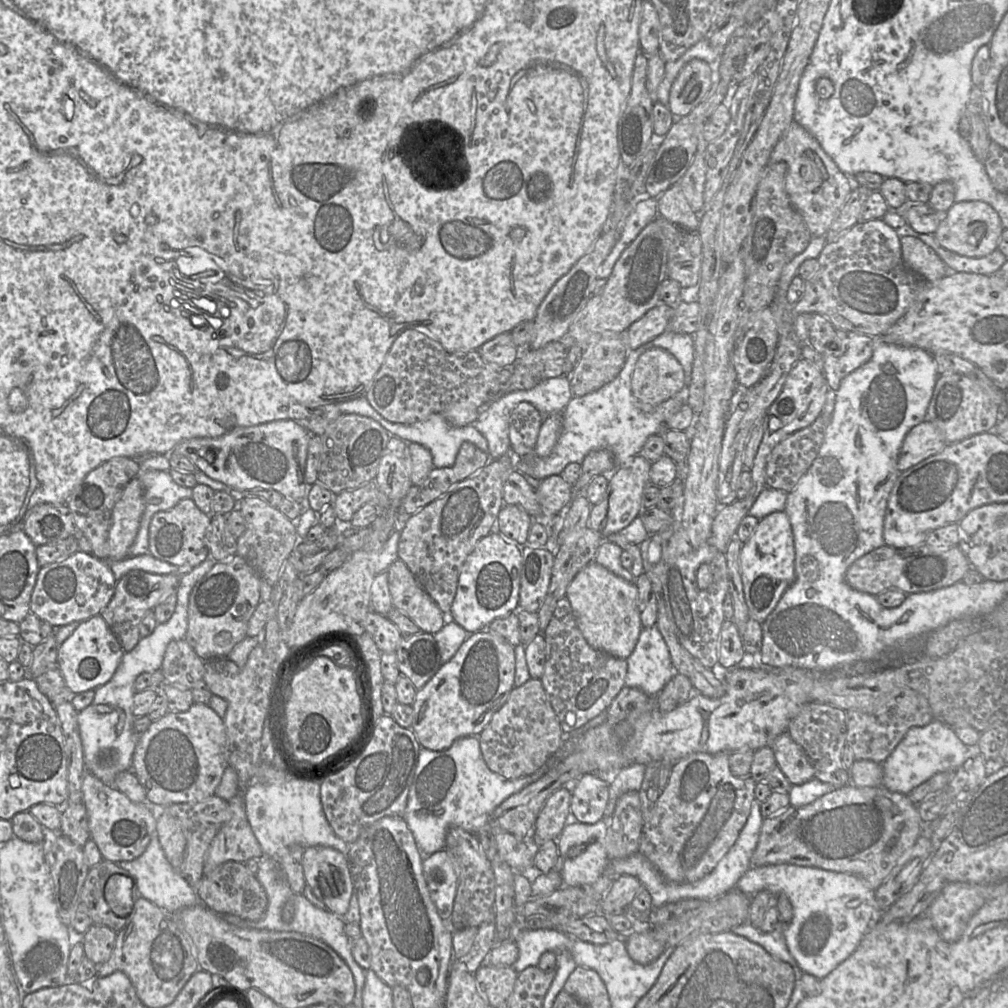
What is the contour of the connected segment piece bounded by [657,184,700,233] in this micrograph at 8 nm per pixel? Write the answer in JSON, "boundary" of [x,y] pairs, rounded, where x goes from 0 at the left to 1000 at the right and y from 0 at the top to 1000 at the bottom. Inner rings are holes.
{"boundary":[[[669,183],[652,196],[653,213],[685,230],[690,230],[693,213],[685,205],[674,183]]]}

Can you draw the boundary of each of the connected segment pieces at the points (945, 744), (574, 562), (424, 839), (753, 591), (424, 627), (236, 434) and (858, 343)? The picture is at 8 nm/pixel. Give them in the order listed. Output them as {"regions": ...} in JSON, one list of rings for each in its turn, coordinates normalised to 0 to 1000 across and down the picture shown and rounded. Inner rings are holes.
{"regions":[[[[926,713],[918,720],[903,722],[883,750],[875,756],[875,780],[885,786],[902,788],[927,768],[935,765],[947,766],[959,753],[965,753],[972,747],[969,738],[957,739],[944,721]]],[[[577,524],[564,530],[558,541],[552,543],[546,581],[534,606],[535,625],[540,628],[553,597],[562,591],[562,586],[570,571],[588,558],[598,533],[585,524]]],[[[474,730],[458,731],[442,744],[430,745],[418,741],[411,773],[407,781],[401,813],[420,848],[428,848],[441,841],[442,828],[446,820],[456,820],[474,828],[488,806],[504,791],[533,775],[543,766],[543,759],[527,769],[502,773],[487,765],[479,753]]],[[[778,507],[753,516],[745,533],[736,541],[733,560],[743,611],[756,619],[789,574],[788,534]]],[[[394,555],[384,567],[389,601],[407,613],[418,627],[434,628],[440,621],[439,607],[402,559]]],[[[273,417],[254,423],[235,424],[212,435],[188,435],[177,439],[170,449],[184,452],[206,473],[226,481],[230,485],[271,485],[284,494],[298,497],[305,494],[306,481],[302,469],[309,431],[293,417]]],[[[829,327],[828,346],[816,351],[816,371],[823,387],[830,388],[834,378],[865,354],[869,335],[844,328]]]]}

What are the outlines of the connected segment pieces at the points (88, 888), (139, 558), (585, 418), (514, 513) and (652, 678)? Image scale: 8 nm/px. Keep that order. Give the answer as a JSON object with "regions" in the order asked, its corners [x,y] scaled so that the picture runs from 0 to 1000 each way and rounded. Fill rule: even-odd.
{"regions":[[[[101,853],[89,860],[79,886],[79,895],[84,897],[92,918],[106,919],[114,925],[126,916],[128,909],[119,910],[111,905],[103,890],[103,880],[107,872],[114,867],[131,868],[117,857]]],[[[149,549],[136,551],[136,552],[127,552],[118,557],[107,557],[108,563],[111,565],[113,572],[115,575],[118,575],[122,570],[130,565],[142,565],[148,568],[153,569],[177,569],[181,570],[179,573],[178,580],[175,585],[175,602],[173,608],[170,613],[164,618],[157,618],[154,622],[153,626],[145,632],[140,632],[137,639],[128,647],[124,647],[120,657],[115,664],[111,673],[104,678],[103,680],[94,684],[94,690],[91,697],[83,702],[82,704],[77,706],[77,720],[78,727],[80,732],[80,737],[82,741],[82,751],[83,751],[83,759],[85,765],[93,769],[95,772],[100,774],[102,777],[106,779],[112,779],[113,773],[115,770],[122,765],[131,764],[131,755],[133,744],[136,738],[136,733],[132,727],[132,717],[134,714],[134,710],[131,706],[131,700],[133,696],[133,677],[135,673],[144,667],[154,667],[160,664],[161,657],[163,654],[164,646],[167,639],[171,635],[179,635],[184,634],[186,623],[187,623],[187,597],[188,590],[193,581],[193,579],[213,561],[213,557],[207,553],[194,563],[190,563],[188,566],[183,568],[183,565],[179,565],[179,563],[175,561],[169,560],[167,558],[158,556],[154,554]],[[98,698],[105,698],[112,701],[112,705],[108,707],[97,707],[95,705],[95,700]]],[[[661,327],[647,338],[625,347],[616,369],[609,377],[589,389],[568,394],[558,409],[558,426],[548,449],[540,454],[530,451],[527,456],[512,454],[513,466],[521,472],[538,476],[548,471],[556,471],[565,459],[576,460],[586,447],[603,445],[609,452],[611,463],[623,460],[634,451],[642,436],[646,432],[656,431],[660,428],[661,417],[681,401],[679,389],[677,392],[671,392],[655,400],[644,410],[640,410],[634,405],[634,398],[626,387],[627,371],[633,355],[640,348],[650,344],[663,348],[673,357],[679,368],[681,383],[683,383],[688,356],[688,334]]],[[[499,501],[494,509],[495,530],[515,541],[522,541],[525,525],[530,518],[520,505],[513,501]]],[[[651,621],[637,623],[632,639],[621,654],[620,681],[652,691],[671,668],[664,644]]]]}

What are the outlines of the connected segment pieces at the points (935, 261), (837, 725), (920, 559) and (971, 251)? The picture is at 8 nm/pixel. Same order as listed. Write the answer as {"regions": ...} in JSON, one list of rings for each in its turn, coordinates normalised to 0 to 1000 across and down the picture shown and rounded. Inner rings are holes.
{"regions":[[[[893,235],[893,244],[899,264],[921,281],[930,279],[942,270],[930,251],[912,236]]],[[[802,696],[784,714],[781,726],[785,732],[797,743],[808,763],[808,772],[824,778],[828,783],[843,777],[843,769],[835,754],[835,743],[839,739],[839,706],[829,700]]],[[[918,538],[899,544],[877,540],[848,556],[838,568],[838,576],[847,585],[866,591],[884,584],[904,589],[943,581],[953,576],[962,563],[958,551],[950,542],[926,546]]],[[[976,199],[946,200],[938,209],[927,236],[936,246],[959,255],[975,255],[989,246],[996,225],[986,206]]]]}

